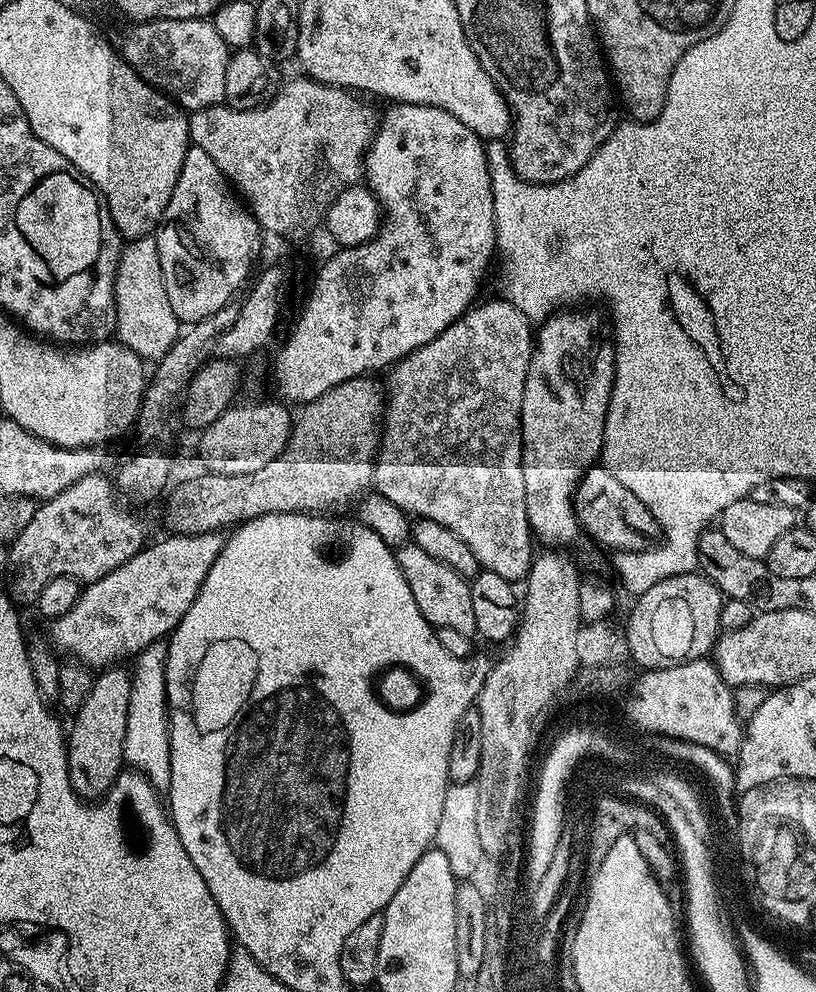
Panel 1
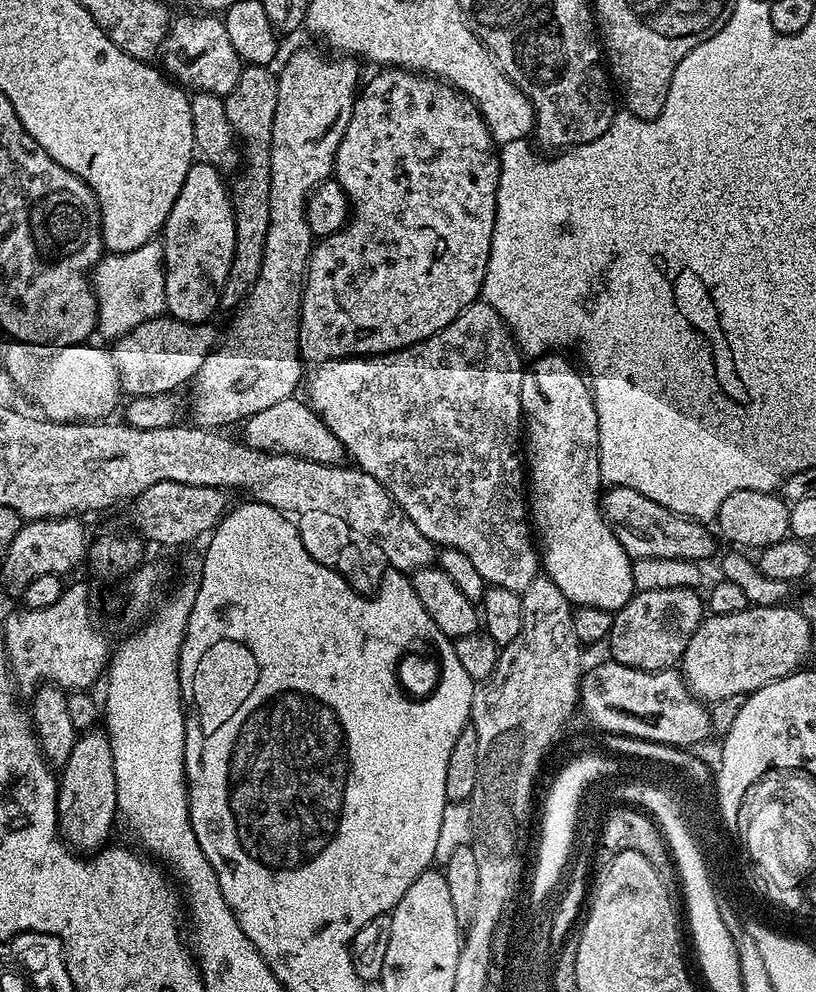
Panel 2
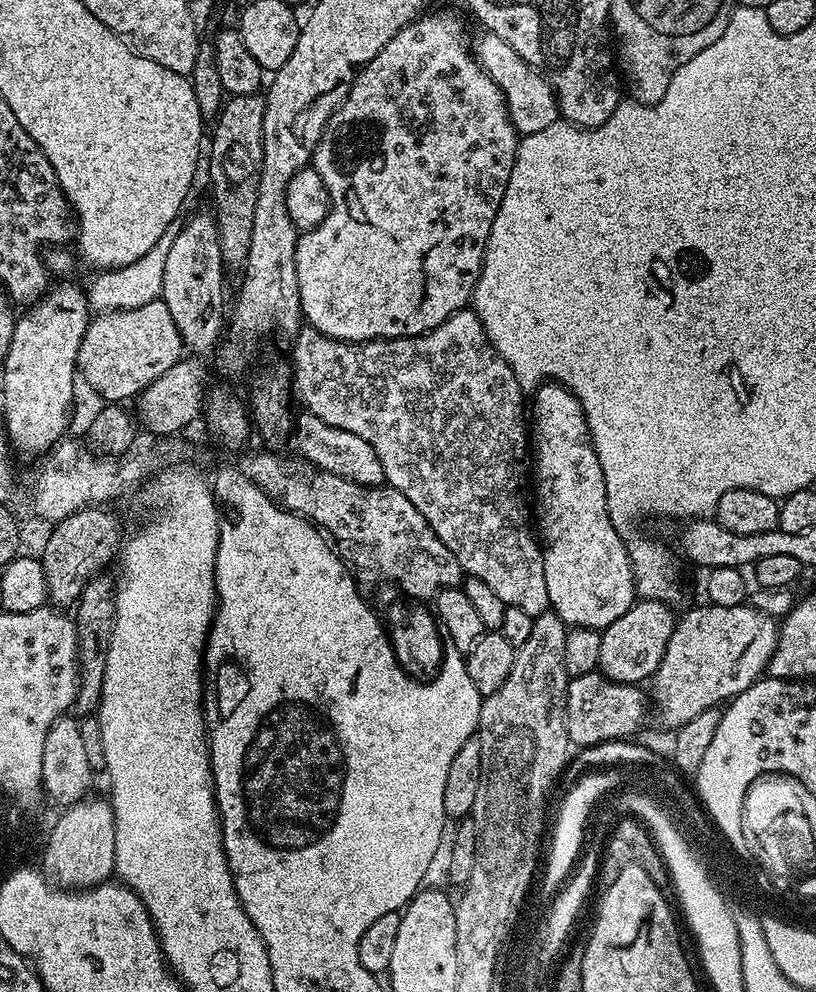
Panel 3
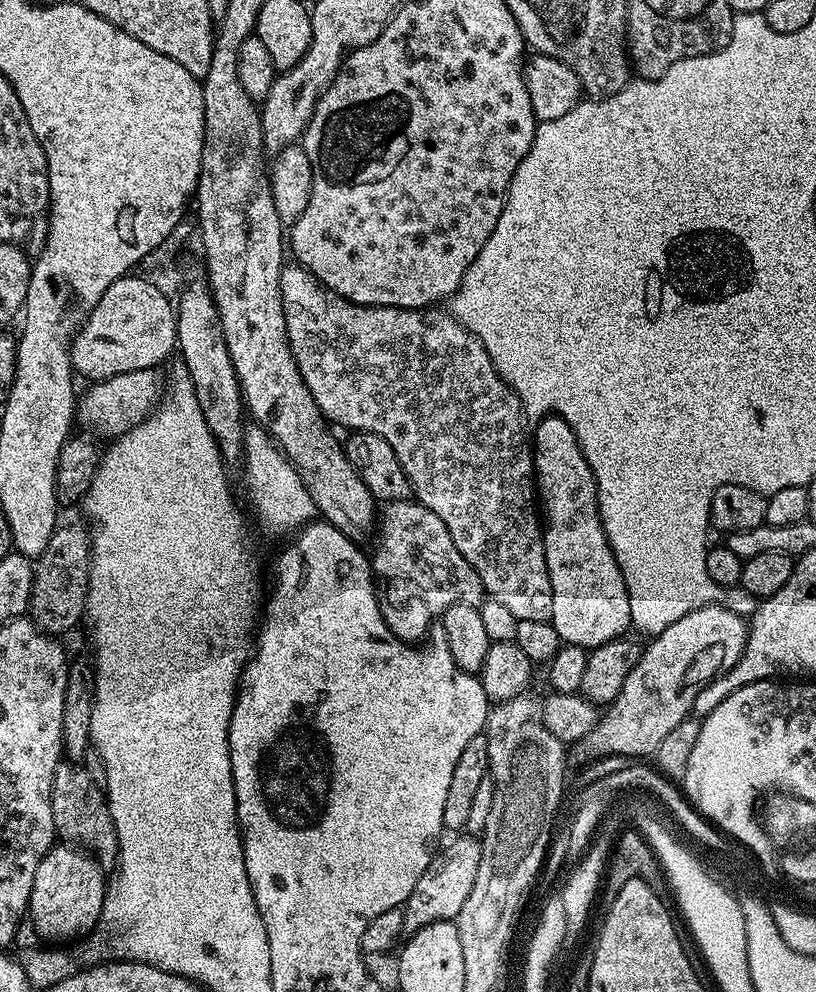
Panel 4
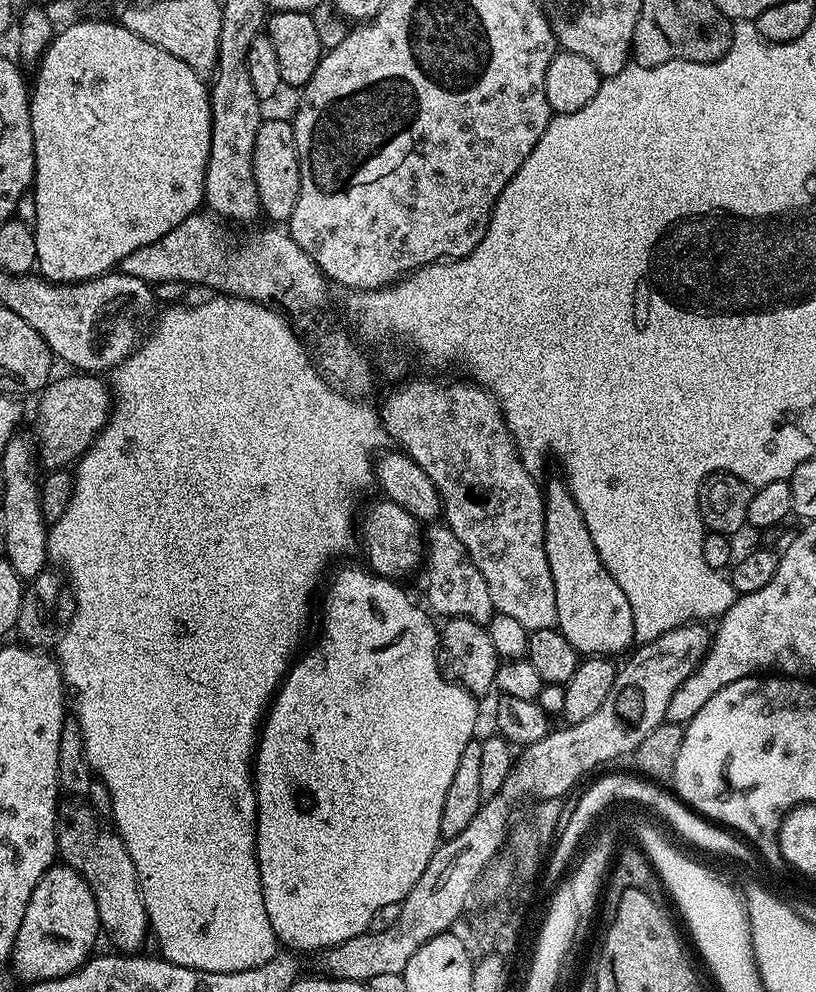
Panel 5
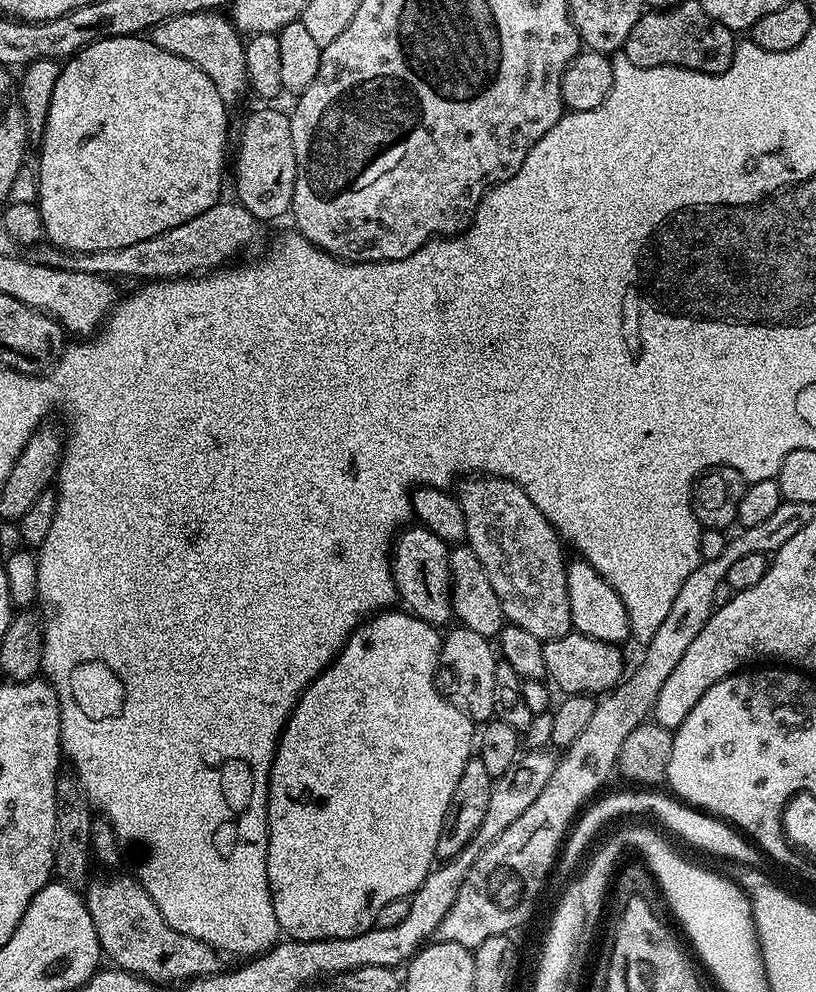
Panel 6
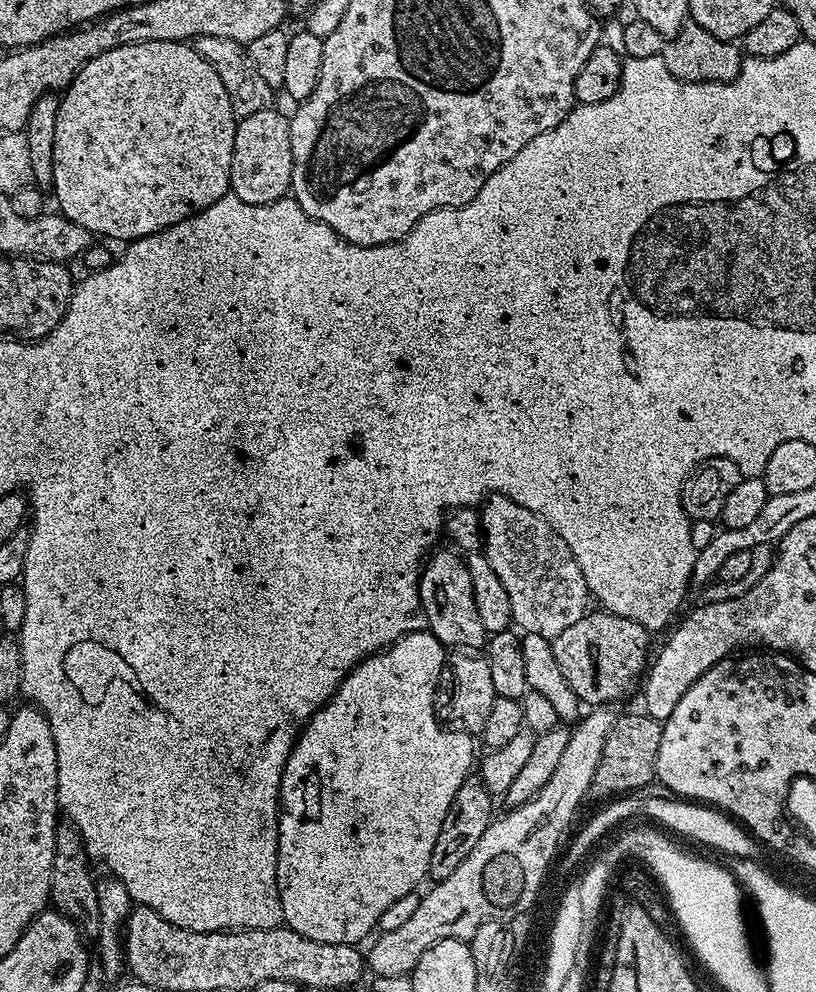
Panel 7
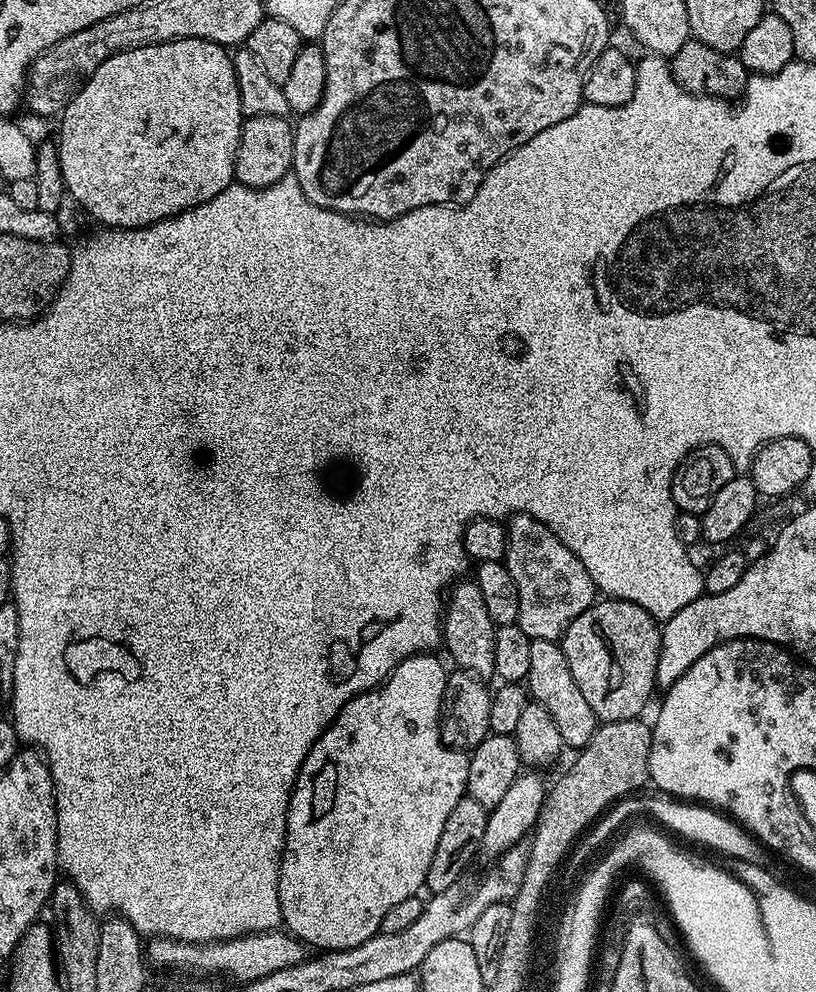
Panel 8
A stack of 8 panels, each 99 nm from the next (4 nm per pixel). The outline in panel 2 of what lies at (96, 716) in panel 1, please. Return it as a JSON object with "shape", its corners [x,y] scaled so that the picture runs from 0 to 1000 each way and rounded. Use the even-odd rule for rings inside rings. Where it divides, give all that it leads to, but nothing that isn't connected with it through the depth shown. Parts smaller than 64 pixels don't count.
{"shape":[[[116,732],[108,737],[99,737],[91,748],[91,756],[86,756],[86,764],[76,771],[76,777],[71,782],[71,793],[69,796],[69,828],[74,830],[74,842],[80,851],[103,861],[112,861],[134,850],[132,842],[137,839],[137,830],[145,827],[145,816],[142,813],[142,785],[140,784],[140,760],[132,747],[132,739],[126,733]]]}

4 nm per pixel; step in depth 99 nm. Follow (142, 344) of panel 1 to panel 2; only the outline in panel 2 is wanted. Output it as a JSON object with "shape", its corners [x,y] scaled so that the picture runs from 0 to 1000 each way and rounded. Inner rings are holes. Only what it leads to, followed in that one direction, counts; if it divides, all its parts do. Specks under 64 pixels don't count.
{"shape":[[[195,241],[169,248],[158,254],[132,254],[124,257],[110,275],[113,292],[118,295],[118,335],[127,338],[132,345],[141,345],[156,335],[164,334],[174,325],[189,322],[202,314],[203,284],[201,283],[201,247]]]}

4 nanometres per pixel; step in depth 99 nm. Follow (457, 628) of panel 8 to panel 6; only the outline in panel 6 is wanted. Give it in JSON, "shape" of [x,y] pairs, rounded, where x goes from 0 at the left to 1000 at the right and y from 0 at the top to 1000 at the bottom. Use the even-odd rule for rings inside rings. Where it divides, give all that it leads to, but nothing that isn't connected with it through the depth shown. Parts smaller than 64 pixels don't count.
{"shape":[[[500,530],[484,541],[478,557],[480,563],[480,586],[485,592],[485,600],[493,606],[494,612],[513,625],[521,625],[527,630],[540,631],[548,625],[555,624],[554,620],[554,584],[549,574],[550,549],[544,547],[537,538],[518,530]]]}

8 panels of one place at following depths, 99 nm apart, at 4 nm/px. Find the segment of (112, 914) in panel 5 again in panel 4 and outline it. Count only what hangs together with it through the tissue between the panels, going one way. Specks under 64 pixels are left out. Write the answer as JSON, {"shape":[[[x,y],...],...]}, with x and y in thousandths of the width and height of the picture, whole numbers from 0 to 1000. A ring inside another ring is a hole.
{"shape":[[[76,768],[66,776],[61,817],[66,821],[66,837],[77,850],[112,859],[124,875],[141,876],[147,854],[145,841],[140,837],[140,825],[135,825],[129,795],[115,792],[108,779],[97,769]]]}

